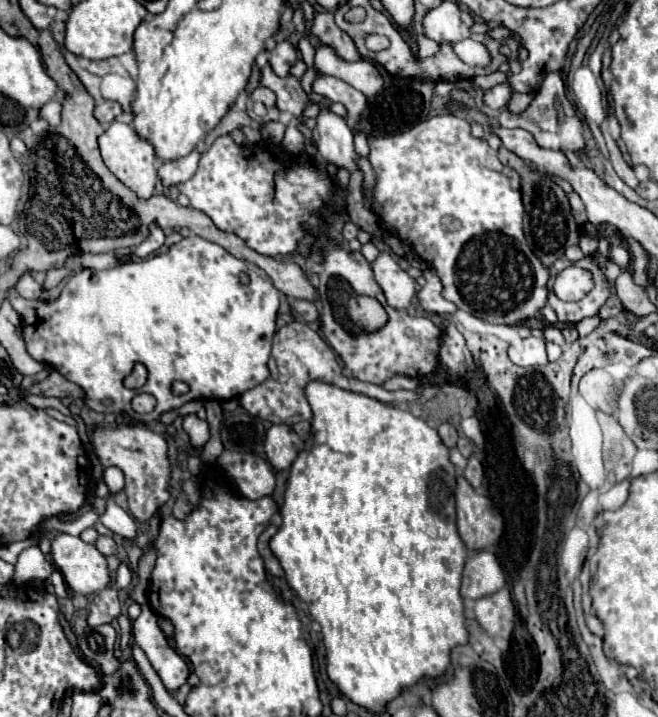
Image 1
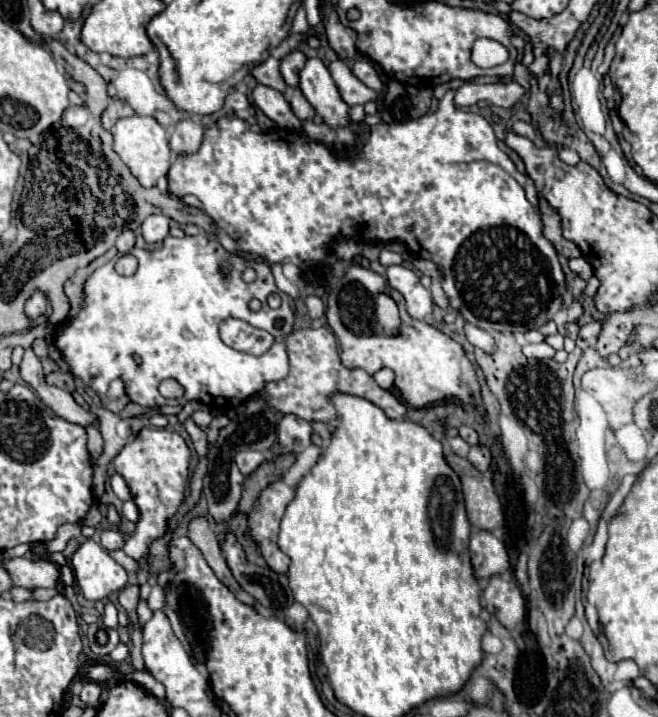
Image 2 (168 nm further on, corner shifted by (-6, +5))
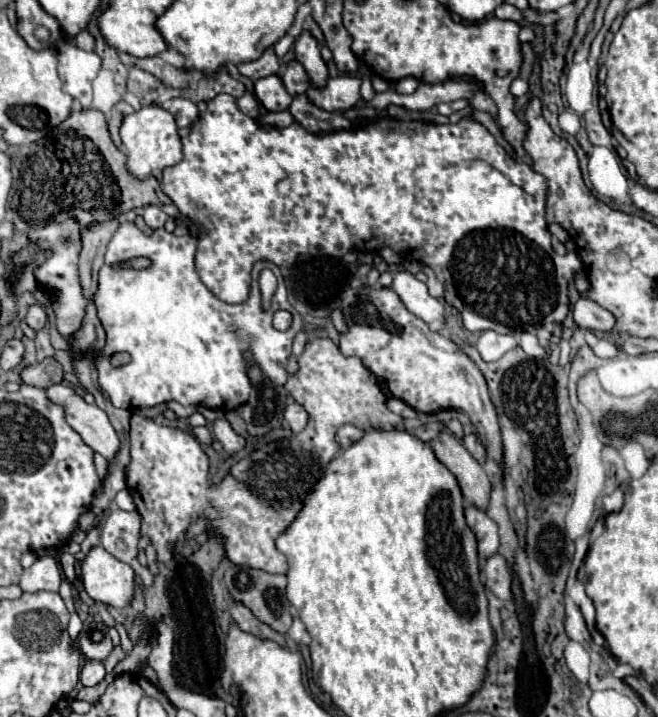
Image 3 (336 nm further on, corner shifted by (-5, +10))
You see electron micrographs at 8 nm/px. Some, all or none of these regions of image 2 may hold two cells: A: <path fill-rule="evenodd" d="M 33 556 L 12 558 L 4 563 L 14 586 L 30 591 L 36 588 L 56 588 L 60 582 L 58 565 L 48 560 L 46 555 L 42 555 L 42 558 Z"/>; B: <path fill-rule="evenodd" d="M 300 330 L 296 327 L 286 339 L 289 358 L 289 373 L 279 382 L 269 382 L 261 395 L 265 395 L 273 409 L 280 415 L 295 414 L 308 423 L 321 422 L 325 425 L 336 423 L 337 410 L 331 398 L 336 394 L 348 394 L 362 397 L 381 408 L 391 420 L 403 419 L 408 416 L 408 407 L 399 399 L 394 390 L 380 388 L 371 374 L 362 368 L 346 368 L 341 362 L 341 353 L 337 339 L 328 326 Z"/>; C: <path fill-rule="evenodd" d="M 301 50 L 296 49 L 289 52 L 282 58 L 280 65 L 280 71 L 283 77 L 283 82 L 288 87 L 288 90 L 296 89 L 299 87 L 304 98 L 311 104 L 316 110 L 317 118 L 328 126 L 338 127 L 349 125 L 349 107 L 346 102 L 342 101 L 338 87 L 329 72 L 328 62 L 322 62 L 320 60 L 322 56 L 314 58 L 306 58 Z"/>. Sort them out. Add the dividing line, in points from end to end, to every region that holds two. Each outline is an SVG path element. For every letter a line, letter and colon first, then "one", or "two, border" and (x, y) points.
A: one
B: one
C: two, border (307, 59), (298, 73), (299, 86)

